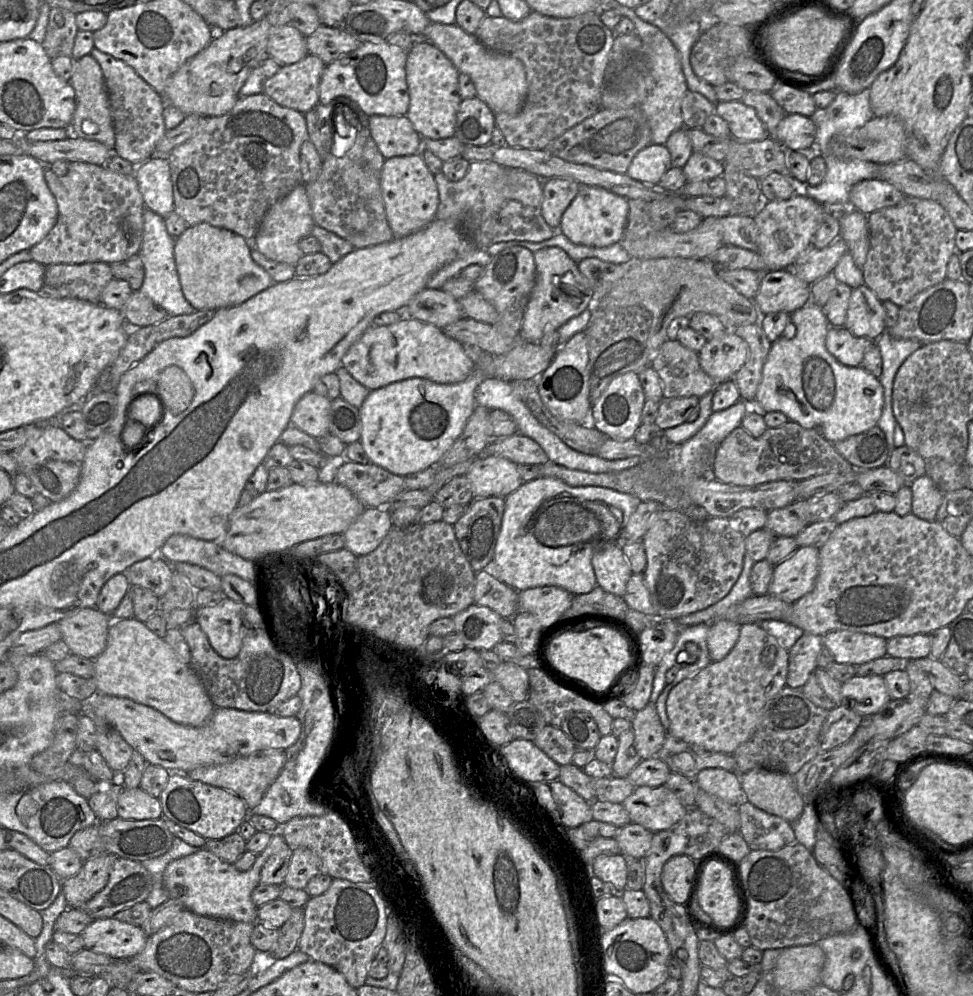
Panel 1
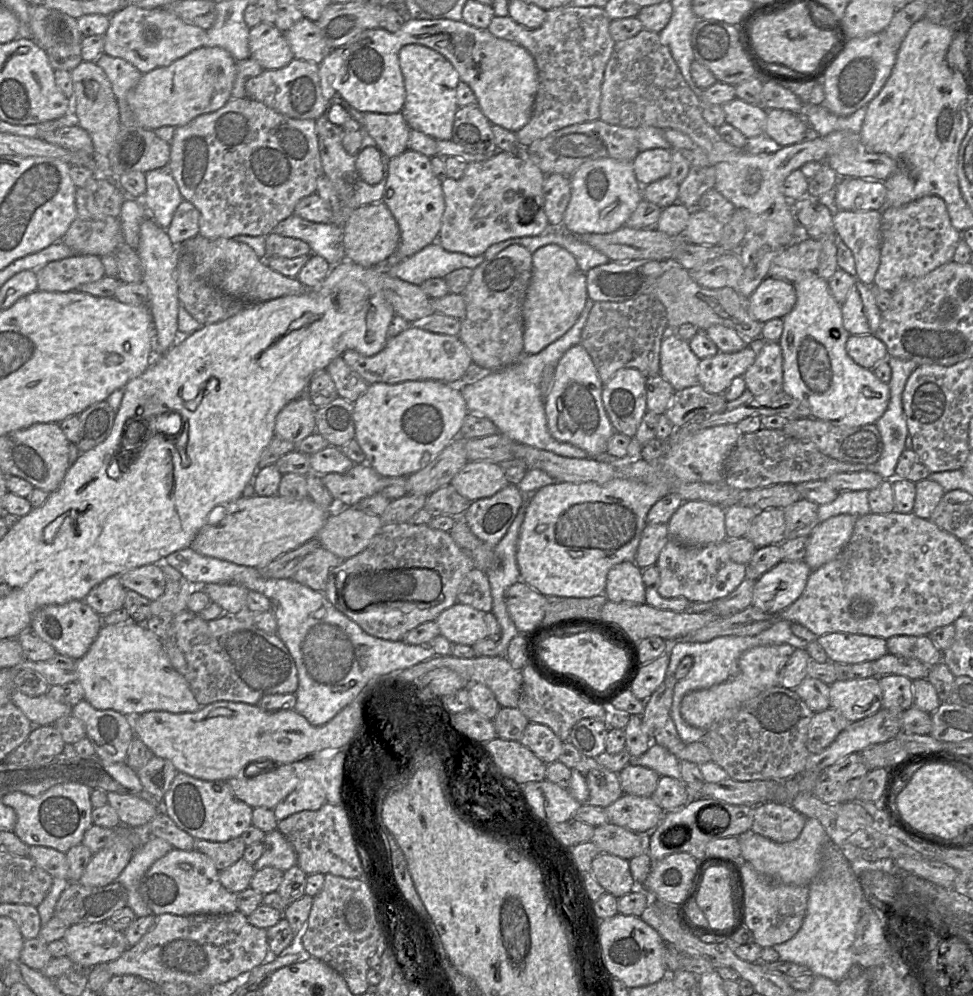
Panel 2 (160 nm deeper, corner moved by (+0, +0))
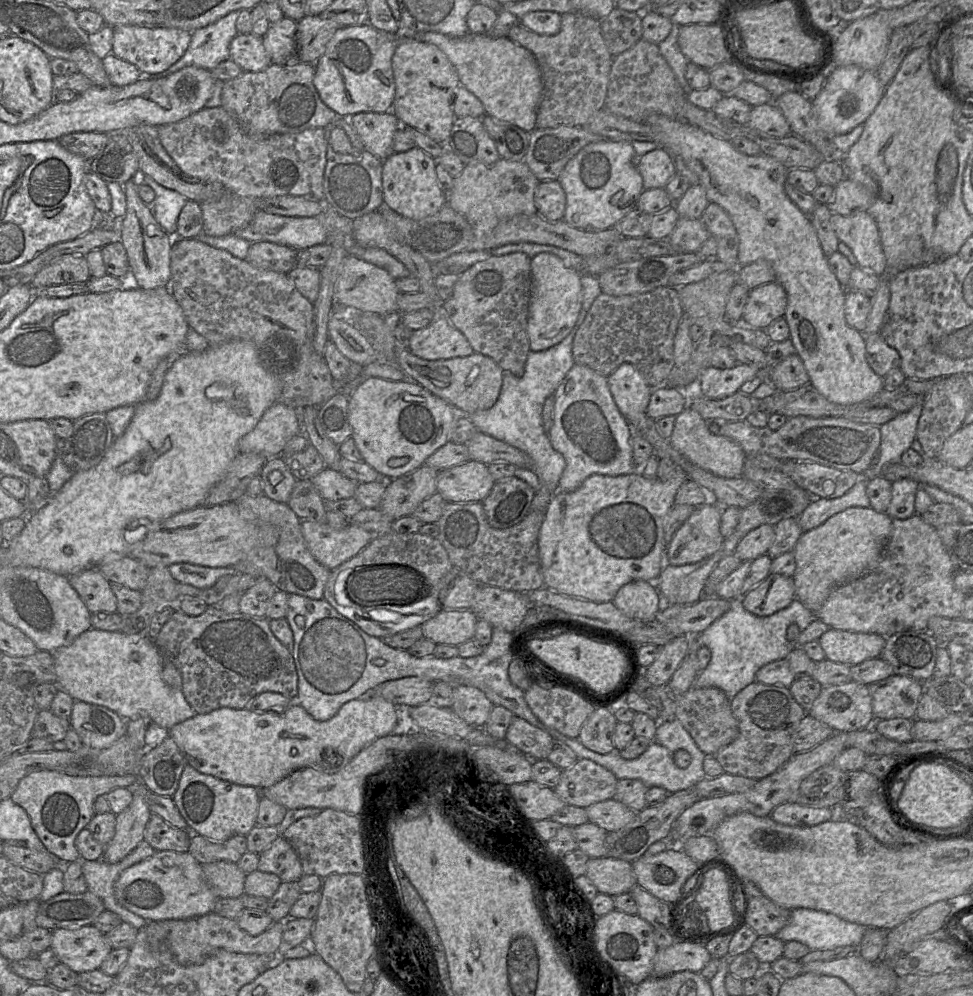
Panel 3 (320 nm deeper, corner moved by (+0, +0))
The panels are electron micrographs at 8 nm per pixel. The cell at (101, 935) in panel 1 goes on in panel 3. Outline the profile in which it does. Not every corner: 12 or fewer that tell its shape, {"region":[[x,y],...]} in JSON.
{"region":[[94,925],[52,931],[50,949],[76,973],[112,947]]}

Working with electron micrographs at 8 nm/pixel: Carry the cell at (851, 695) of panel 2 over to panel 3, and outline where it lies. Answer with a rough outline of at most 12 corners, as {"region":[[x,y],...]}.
{"region":[[869,685],[825,686],[808,714],[833,732],[874,723]]}

